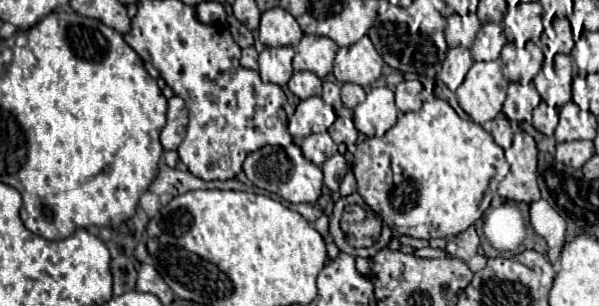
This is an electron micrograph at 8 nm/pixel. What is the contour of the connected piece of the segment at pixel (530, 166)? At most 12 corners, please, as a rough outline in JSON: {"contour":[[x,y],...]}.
{"contour":[[521,131],[504,151],[499,196],[537,202],[537,148]]}

